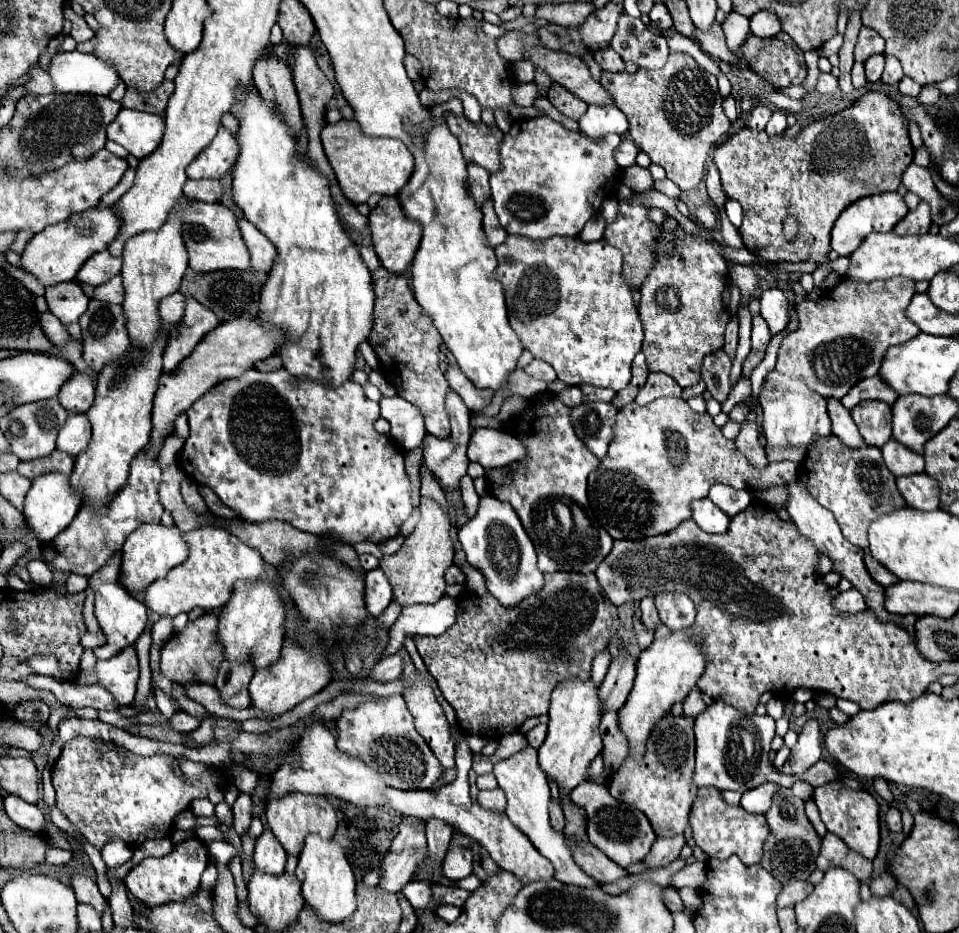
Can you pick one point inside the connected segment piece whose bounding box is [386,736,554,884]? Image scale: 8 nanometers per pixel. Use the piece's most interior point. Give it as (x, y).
(510, 849)

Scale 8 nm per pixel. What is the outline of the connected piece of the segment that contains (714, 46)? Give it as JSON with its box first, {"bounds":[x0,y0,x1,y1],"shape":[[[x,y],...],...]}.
{"bounds":[696,22,742,66],"shape":[[[718,22],[712,24],[710,32],[700,32],[696,30],[696,38],[700,40],[700,46],[704,52],[708,52],[714,60],[722,60],[726,64],[732,64],[732,66],[742,66],[740,58],[726,46],[726,38],[722,34],[722,28]]]}

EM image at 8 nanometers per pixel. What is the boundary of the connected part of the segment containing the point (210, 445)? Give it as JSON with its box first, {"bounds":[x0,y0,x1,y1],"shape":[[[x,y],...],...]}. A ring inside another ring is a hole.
{"bounds":[180,368,412,544],"shape":[[[280,368],[274,372],[258,372],[258,370],[248,370],[240,378],[232,378],[228,382],[220,382],[214,386],[208,394],[204,394],[190,410],[188,410],[188,422],[190,422],[190,436],[186,438],[186,444],[180,452],[180,466],[182,470],[198,484],[204,484],[212,488],[218,498],[232,510],[240,514],[240,518],[248,522],[266,522],[266,520],[282,520],[292,524],[298,530],[312,532],[318,536],[328,536],[338,542],[346,544],[356,544],[356,542],[368,541],[382,544],[388,538],[394,538],[400,532],[402,522],[408,520],[412,512],[412,502],[410,502],[410,482],[404,472],[404,456],[400,450],[392,444],[390,436],[378,434],[374,430],[374,422],[380,418],[380,408],[378,402],[372,402],[364,396],[364,390],[360,384],[346,380],[338,388],[334,388],[330,382],[324,380],[310,380],[310,378],[298,378],[288,374],[288,370]]]}

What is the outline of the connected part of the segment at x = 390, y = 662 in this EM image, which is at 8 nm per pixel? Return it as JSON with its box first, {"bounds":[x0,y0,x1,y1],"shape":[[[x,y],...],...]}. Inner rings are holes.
{"bounds":[368,652,402,682],"shape":[[[400,652],[392,654],[392,656],[388,656],[388,658],[378,660],[378,662],[370,668],[370,672],[368,672],[368,676],[370,676],[372,680],[376,680],[376,682],[392,682],[392,680],[396,680],[400,674],[402,674],[402,654],[400,654]]]}

